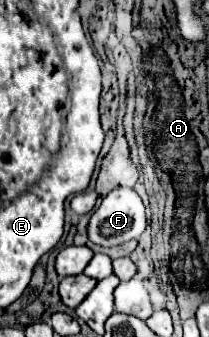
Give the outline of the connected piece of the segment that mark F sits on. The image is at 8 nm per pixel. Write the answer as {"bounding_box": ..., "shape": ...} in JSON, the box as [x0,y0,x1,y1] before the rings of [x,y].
{"bounding_box":[87,188,145,248],"shape":[[[119,188],[109,192],[101,206],[91,214],[87,236],[93,244],[111,248],[133,238],[145,230],[145,206],[133,188]]]}

